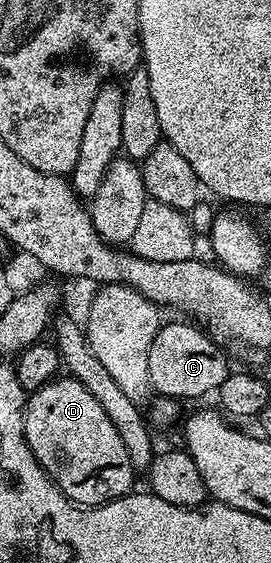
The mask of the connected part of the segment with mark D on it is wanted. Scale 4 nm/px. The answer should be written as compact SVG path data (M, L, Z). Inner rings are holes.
M57 378L31 393L24 405L24 437L48 477L74 504L109 504L133 491L130 454L118 438L114 422L106 418L106 410L98 406L82 382Z

